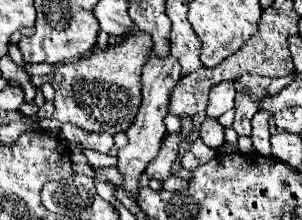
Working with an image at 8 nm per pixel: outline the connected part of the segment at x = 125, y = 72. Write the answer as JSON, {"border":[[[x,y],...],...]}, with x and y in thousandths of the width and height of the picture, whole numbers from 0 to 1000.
{"border":[[[444,141],[344,232],[318,232],[298,259],[185,305],[172,359],[172,395],[185,414],[185,505],[172,541],[132,550],[132,577],[199,586],[212,559],[238,559],[278,595],[318,605],[384,614],[397,595],[417,595],[437,568],[437,541],[450,532],[450,505],[470,468],[464,323],[477,305],[477,268],[490,268],[497,223],[503,168],[477,141]]]}

